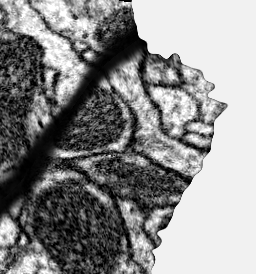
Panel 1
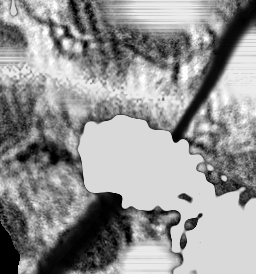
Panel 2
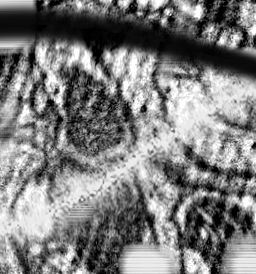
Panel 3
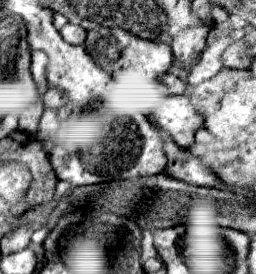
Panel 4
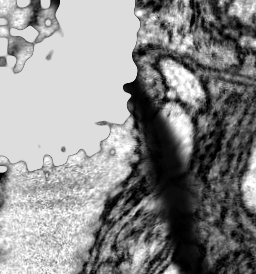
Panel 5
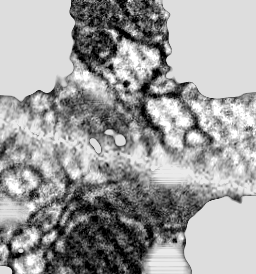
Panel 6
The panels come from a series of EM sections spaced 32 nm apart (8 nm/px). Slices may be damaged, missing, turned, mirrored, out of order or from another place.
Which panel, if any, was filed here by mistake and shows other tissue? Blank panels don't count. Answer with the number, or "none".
5

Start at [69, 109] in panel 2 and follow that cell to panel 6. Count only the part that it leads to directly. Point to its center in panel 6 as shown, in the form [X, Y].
[41, 100]

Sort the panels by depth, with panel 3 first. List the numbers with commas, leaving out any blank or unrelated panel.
3, 1, 2, 6, 4

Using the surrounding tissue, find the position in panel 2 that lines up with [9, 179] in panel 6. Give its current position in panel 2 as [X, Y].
[30, 192]

